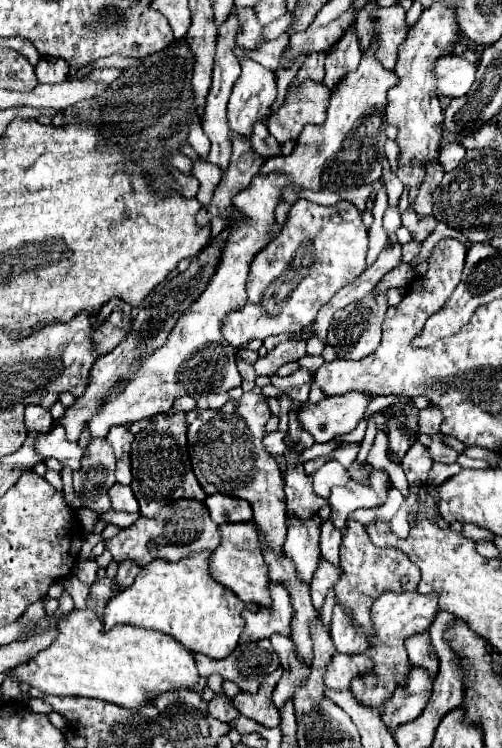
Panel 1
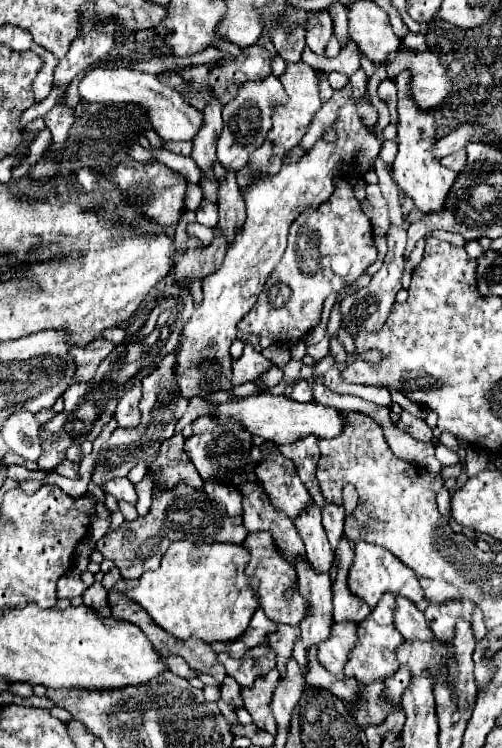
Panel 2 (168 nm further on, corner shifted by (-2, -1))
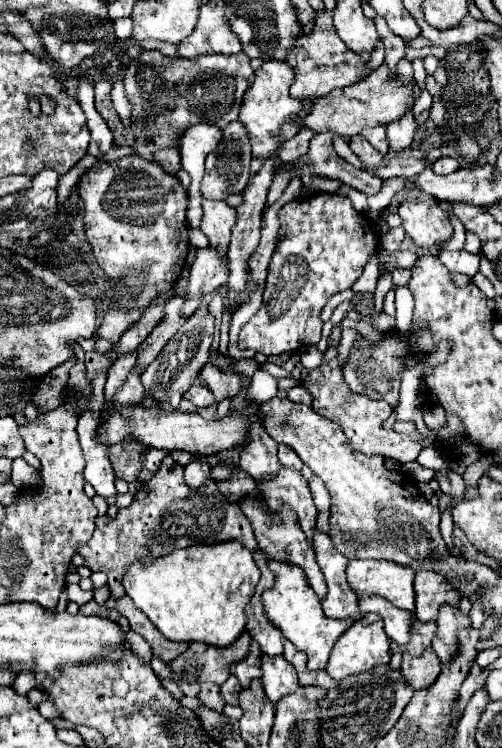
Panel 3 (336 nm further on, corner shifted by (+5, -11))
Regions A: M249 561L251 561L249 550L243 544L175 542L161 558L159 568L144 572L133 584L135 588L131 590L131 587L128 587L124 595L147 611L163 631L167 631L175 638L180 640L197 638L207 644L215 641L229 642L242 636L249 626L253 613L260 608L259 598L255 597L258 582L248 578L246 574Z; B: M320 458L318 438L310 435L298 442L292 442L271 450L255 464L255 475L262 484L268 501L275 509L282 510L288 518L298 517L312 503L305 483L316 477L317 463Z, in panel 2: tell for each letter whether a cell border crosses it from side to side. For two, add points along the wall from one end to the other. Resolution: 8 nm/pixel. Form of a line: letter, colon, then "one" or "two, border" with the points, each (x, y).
A: one
B: two, border (276, 449), (292, 461), (296, 474), (304, 483)

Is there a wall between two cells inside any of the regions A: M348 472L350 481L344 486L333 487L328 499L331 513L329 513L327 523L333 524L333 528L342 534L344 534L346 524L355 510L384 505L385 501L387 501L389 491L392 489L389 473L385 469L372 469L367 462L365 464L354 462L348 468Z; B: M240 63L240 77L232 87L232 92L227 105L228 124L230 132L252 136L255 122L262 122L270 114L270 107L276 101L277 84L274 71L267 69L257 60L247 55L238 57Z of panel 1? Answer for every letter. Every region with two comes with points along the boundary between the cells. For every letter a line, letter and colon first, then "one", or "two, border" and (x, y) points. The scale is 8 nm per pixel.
A: two, border (372, 469), (364, 481), (350, 479)
B: one

